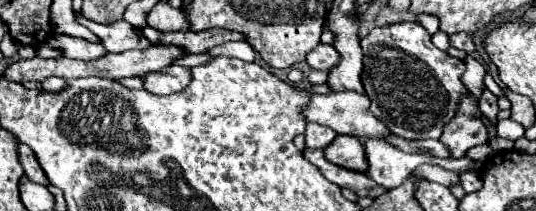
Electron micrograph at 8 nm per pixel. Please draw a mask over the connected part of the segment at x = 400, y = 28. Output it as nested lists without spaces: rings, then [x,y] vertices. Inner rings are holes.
[[[399,22],[383,28],[373,28],[363,40],[363,88],[371,100],[371,112],[397,136],[407,140],[423,140],[423,138],[439,138],[443,126],[455,116],[455,110],[465,96],[467,88],[461,82],[461,74],[465,72],[463,60],[447,56],[443,50],[437,50],[431,44],[431,36],[417,22]],[[419,86],[425,86],[425,94],[419,94]]]

